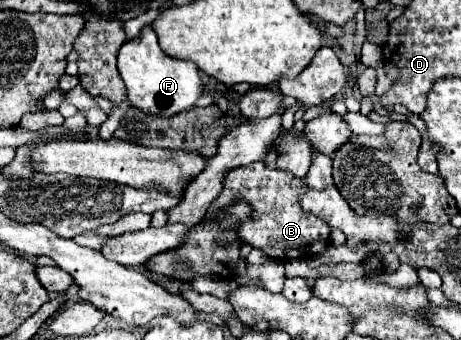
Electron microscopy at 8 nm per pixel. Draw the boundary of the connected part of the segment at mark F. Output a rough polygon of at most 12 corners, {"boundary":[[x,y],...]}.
{"boundary":[[147,24],[117,54],[131,106],[161,116],[193,108],[191,60],[159,48]]}

